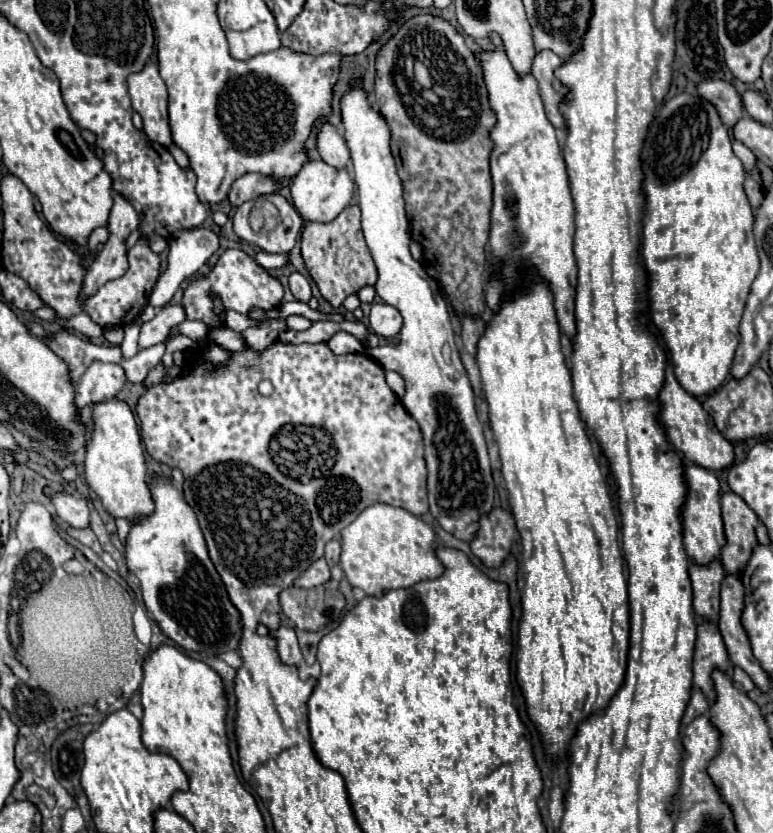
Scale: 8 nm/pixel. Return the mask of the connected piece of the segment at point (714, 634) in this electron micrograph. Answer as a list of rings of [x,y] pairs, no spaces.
[[[700,621],[694,653],[694,685],[698,685],[710,701],[714,701],[714,685],[710,679],[712,669],[726,671],[728,655],[716,623]]]

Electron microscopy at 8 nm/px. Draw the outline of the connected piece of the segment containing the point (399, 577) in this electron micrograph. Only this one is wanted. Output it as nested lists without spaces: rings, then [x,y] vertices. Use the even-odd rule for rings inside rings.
[[[376,503],[364,509],[354,523],[350,523],[342,531],[342,555],[340,555],[340,567],[350,581],[352,587],[362,589],[366,595],[384,595],[384,591],[400,589],[400,587],[412,587],[418,581],[424,579],[436,579],[444,573],[444,565],[440,563],[438,555],[438,541],[436,533],[430,525],[426,525],[420,517],[386,503]]]

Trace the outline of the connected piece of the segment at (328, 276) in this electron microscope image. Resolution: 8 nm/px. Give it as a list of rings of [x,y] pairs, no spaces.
[[[358,205],[346,207],[330,223],[308,221],[302,229],[302,257],[322,297],[334,309],[338,309],[348,295],[358,293],[366,285],[376,285],[376,265],[362,235]]]

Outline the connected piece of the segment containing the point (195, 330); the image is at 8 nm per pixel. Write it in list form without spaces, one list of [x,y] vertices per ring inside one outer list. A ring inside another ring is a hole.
[[[182,321],[180,325],[170,329],[168,337],[174,339],[178,335],[186,335],[186,337],[190,337],[194,341],[202,341],[206,337],[206,331],[208,331],[208,327],[204,323],[200,323],[200,321]]]

